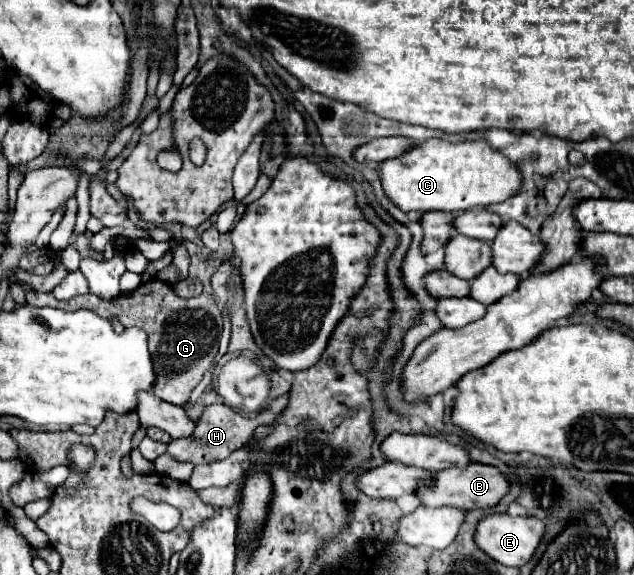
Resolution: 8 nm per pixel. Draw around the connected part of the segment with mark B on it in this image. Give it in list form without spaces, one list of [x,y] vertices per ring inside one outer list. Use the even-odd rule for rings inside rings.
[[[470,463],[464,469],[452,467],[452,469],[444,469],[438,471],[434,475],[432,487],[422,487],[418,491],[418,499],[422,499],[424,505],[428,507],[458,507],[458,509],[488,509],[488,507],[496,507],[510,491],[510,483],[506,479],[506,475],[492,467],[492,465],[482,465],[482,463]]]

